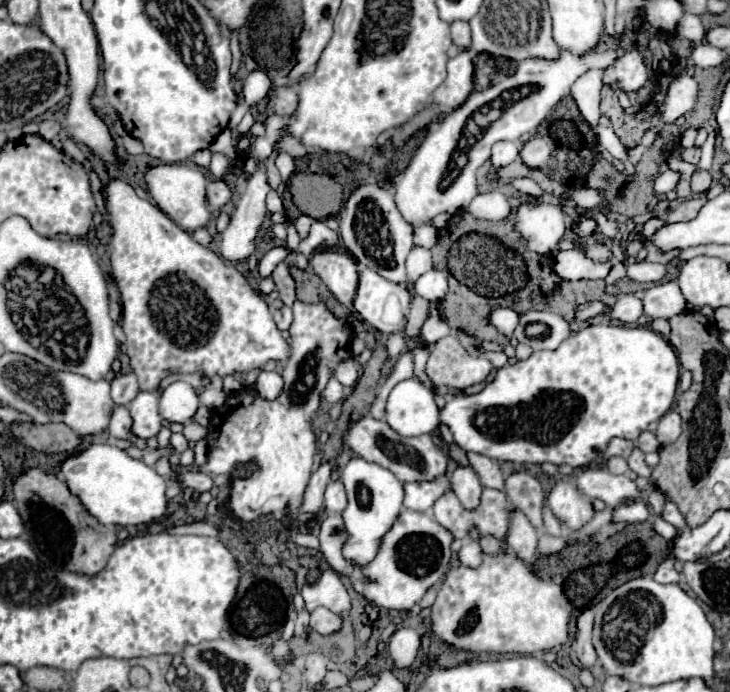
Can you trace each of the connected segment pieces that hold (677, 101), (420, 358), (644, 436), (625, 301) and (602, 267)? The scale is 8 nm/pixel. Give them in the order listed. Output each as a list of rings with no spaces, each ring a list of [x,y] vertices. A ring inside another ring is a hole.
[[[684,74],[680,78],[674,78],[668,88],[668,96],[660,108],[660,124],[674,124],[678,118],[688,116],[694,108],[698,98],[698,80],[686,78]]]
[[[406,336],[406,342],[408,342],[408,350],[412,352],[412,356],[414,356],[414,372],[416,372],[416,378],[422,382],[422,384],[426,384],[428,388],[432,388],[434,384],[428,380],[428,376],[424,374],[424,366],[426,366],[426,360],[428,360],[428,356],[430,356],[430,344],[418,344],[416,340],[410,340],[408,336]]]
[[[642,432],[640,436],[638,436],[638,440],[636,440],[636,448],[640,448],[642,452],[656,452],[658,448],[660,448],[660,444],[658,444],[658,440],[656,440],[656,436],[652,434],[652,432]]]
[[[630,294],[618,298],[618,302],[610,310],[610,318],[622,324],[634,324],[642,316],[642,300]]]
[[[574,246],[572,250],[558,252],[554,270],[562,280],[604,280],[612,270],[612,260],[594,262],[582,246]]]

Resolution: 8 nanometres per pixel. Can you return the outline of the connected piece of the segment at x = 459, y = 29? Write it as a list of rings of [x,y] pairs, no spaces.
[[[452,22],[450,24],[450,28],[452,28],[452,40],[454,40],[454,44],[458,46],[458,48],[468,48],[470,46],[470,26],[468,26],[468,22]]]

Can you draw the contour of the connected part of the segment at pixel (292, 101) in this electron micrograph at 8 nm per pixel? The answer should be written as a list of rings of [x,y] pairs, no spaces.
[[[274,86],[270,92],[272,112],[280,116],[290,116],[298,106],[298,92],[294,86]]]

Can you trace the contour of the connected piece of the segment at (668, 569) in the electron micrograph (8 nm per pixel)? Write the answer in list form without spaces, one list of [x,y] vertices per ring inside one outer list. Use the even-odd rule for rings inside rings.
[[[664,560],[656,574],[654,574],[654,580],[660,582],[660,584],[678,584],[680,582],[680,572],[676,570],[674,566],[674,560]]]

